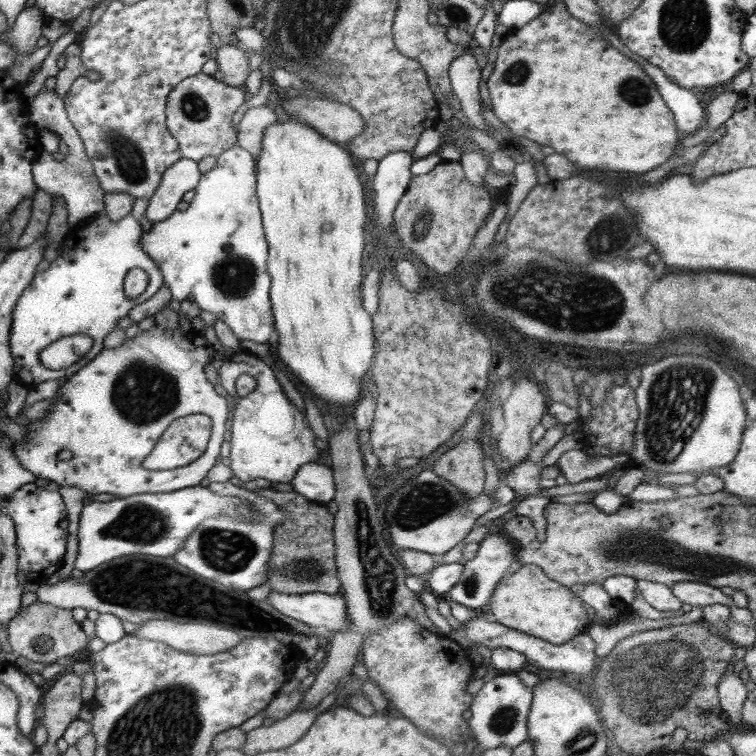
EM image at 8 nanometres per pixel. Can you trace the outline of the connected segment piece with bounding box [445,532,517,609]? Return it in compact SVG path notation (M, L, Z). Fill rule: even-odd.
M488 533L479 543L476 556L463 566L460 580L446 593L445 598L458 602L468 608L480 608L490 603L494 589L499 585L500 577L510 568L510 564L517 560L515 543L502 533Z

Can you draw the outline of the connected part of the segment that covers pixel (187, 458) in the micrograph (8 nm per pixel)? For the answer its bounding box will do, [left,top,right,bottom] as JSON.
[141,414,212,470]

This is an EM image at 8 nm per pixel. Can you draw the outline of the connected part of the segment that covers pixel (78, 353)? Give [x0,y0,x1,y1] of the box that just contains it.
[39,334,93,371]

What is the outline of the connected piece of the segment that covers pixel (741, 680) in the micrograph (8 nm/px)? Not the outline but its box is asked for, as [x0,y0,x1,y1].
[718,670,750,727]

